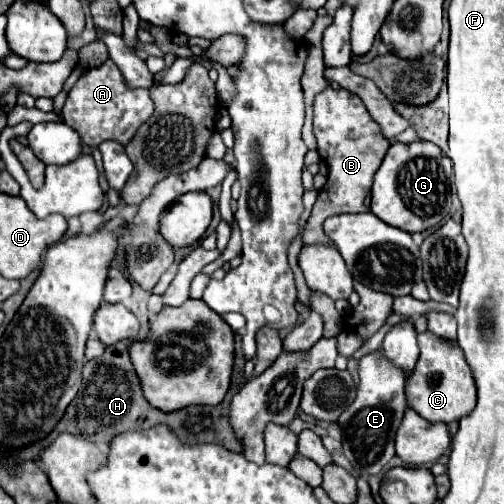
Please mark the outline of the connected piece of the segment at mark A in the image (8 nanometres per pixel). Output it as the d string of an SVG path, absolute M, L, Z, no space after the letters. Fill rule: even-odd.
M107 60L97 68L89 68L87 74L83 74L75 82L75 86L67 94L61 116L65 124L75 128L81 140L91 148L97 148L105 140L113 140L127 146L133 140L139 126L153 114L153 108L155 106L149 96L149 90L129 88L115 62Z

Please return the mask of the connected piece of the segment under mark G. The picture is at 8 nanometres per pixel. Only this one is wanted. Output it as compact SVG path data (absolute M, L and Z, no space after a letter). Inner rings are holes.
M393 142L379 166L371 188L371 212L383 222L407 230L425 232L443 222L451 208L449 176L453 174L451 160L433 142Z

